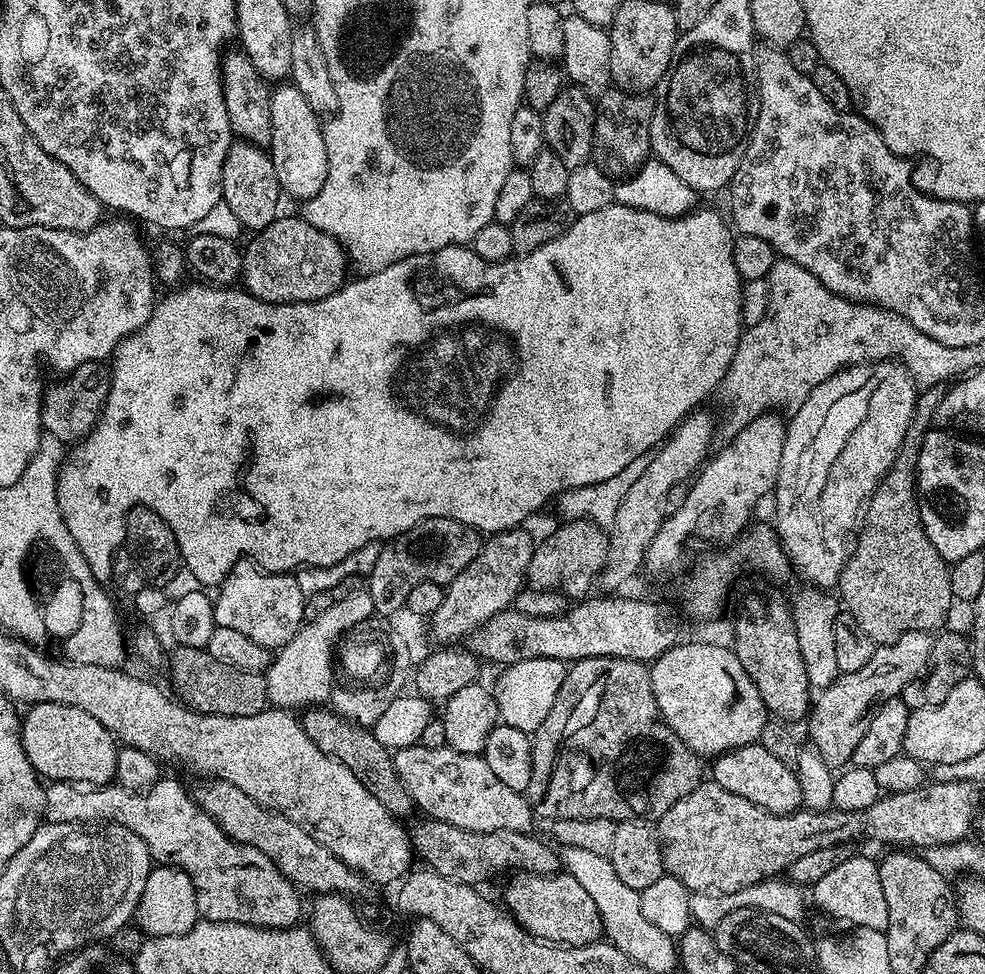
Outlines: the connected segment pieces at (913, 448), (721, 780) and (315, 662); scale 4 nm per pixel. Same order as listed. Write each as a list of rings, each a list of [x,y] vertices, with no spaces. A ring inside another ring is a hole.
[[[935,384],[923,389],[917,395],[914,414],[910,418],[910,426],[906,430],[906,438],[902,442],[898,458],[866,505],[858,535],[840,575],[838,593],[840,592],[839,599],[842,604],[844,599],[843,607],[853,616],[857,628],[864,631],[876,646],[893,644],[898,638],[902,638],[902,634],[911,632],[932,634],[943,629],[944,619],[954,606],[949,561],[944,560],[942,554],[934,550],[930,538],[926,538],[926,530],[920,521],[920,501],[916,495],[916,460],[920,457],[920,447],[925,434],[933,427],[932,419],[934,421],[937,419],[945,391],[945,385]]]
[[[759,742],[731,748],[730,751],[715,757],[711,764],[711,779],[714,783],[730,790],[730,794],[738,794],[738,798],[754,802],[754,806],[762,810],[773,814],[786,814],[797,811],[803,805],[802,790],[798,786],[795,771],[774,758]]]
[[[366,590],[351,592],[342,602],[334,602],[326,614],[307,621],[286,642],[283,648],[273,655],[272,665],[268,667],[266,679],[268,681],[269,705],[285,710],[307,710],[313,706],[324,706],[332,699],[334,683],[334,653],[338,648],[338,641],[344,633],[358,626],[363,620],[373,619],[372,599]]]

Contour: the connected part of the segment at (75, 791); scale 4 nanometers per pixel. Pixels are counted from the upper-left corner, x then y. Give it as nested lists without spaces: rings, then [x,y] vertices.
[[[161,778],[142,792],[131,792],[115,782],[99,786],[77,786],[70,780],[53,780],[44,789],[44,807],[42,816],[49,824],[117,824],[134,830],[150,850],[153,861],[160,866],[181,868],[190,874],[198,898],[198,910],[205,920],[214,922],[234,922],[249,924],[259,928],[294,928],[301,923],[300,896],[295,884],[287,880],[253,844],[239,844],[226,835],[222,826],[210,818],[196,804],[191,795],[184,793],[184,788],[176,780]]]

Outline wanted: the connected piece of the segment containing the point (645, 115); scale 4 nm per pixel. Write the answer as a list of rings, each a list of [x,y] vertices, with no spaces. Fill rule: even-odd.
[[[612,86],[598,97],[595,105],[592,160],[596,165],[607,176],[620,178],[645,164],[652,156],[650,122],[656,109],[655,99],[642,92],[624,92]]]

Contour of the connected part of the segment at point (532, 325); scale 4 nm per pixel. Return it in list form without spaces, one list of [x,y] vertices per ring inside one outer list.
[[[613,202],[602,210],[594,210],[594,214],[576,216],[567,230],[558,238],[538,246],[538,250],[528,252],[525,256],[513,255],[501,264],[495,264],[478,258],[478,254],[474,254],[471,247],[451,244],[442,250],[402,258],[382,270],[367,273],[360,278],[364,280],[349,279],[344,287],[334,294],[314,302],[267,304],[266,301],[236,286],[213,286],[207,282],[185,283],[169,291],[172,293],[153,307],[149,320],[137,332],[123,340],[112,353],[108,397],[100,412],[100,420],[93,426],[91,434],[79,446],[73,447],[67,453],[66,459],[60,466],[60,477],[56,480],[56,489],[62,522],[66,522],[66,530],[70,530],[70,538],[74,538],[94,578],[104,582],[109,579],[114,554],[124,543],[124,520],[128,516],[128,511],[137,506],[154,510],[174,530],[174,538],[182,553],[183,567],[187,571],[189,568],[196,575],[196,580],[200,583],[197,585],[200,586],[223,584],[232,567],[236,565],[236,561],[245,558],[266,572],[292,574],[302,568],[334,566],[334,562],[342,562],[342,558],[350,558],[350,554],[362,550],[362,546],[373,542],[387,542],[403,532],[408,532],[415,524],[421,524],[423,520],[429,520],[435,516],[457,520],[465,524],[467,528],[474,528],[481,534],[508,532],[511,528],[521,527],[525,523],[523,520],[530,519],[547,500],[555,501],[564,489],[606,482],[606,478],[614,478],[614,474],[626,470],[626,466],[630,466],[630,462],[634,462],[639,456],[648,456],[671,436],[688,413],[697,411],[703,405],[700,403],[715,388],[717,391],[723,385],[724,375],[730,370],[730,362],[734,362],[734,350],[738,350],[738,342],[742,335],[740,315],[744,293],[738,266],[734,266],[734,250],[732,249],[734,232],[726,220],[725,224],[723,218],[714,209],[703,208],[703,206],[697,207],[686,216],[659,216]]]

